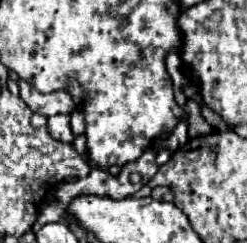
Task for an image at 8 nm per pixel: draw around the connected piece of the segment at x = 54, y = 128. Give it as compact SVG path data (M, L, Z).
M57 114L49 118L47 122L47 128L49 128L49 134L55 138L55 140L61 140L65 144L73 144L75 140L75 134L71 130L71 118L67 114Z

